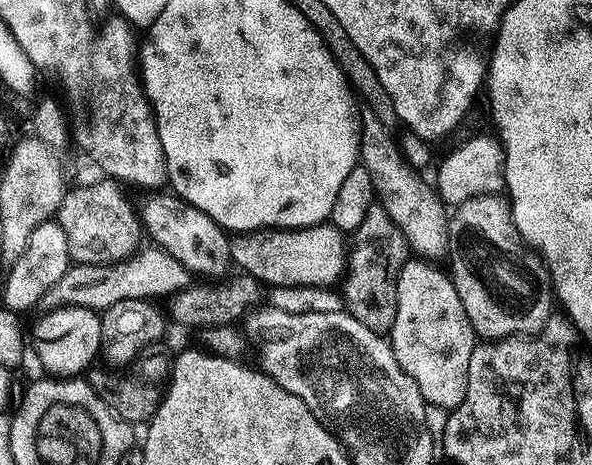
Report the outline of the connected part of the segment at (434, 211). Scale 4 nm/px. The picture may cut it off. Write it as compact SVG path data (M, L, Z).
M362 106L358 118L362 122L358 156L368 176L372 176L377 201L404 232L407 245L419 259L445 259L452 246L446 203L439 198L437 189L427 179L419 177L407 164L399 143L393 138L395 135L388 128L384 128L384 124L380 124L380 116L374 115L372 108Z

